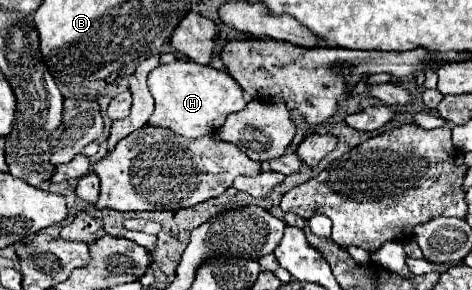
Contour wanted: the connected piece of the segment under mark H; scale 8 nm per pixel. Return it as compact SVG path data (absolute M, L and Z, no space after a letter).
M177 60L173 64L157 66L149 76L149 90L155 100L155 110L149 118L151 126L169 128L185 138L201 138L217 132L225 118L245 108L241 86L221 70L199 66L191 60Z

